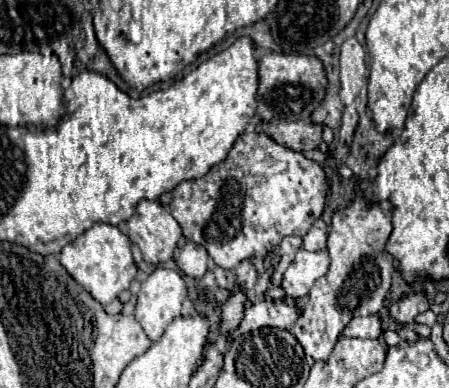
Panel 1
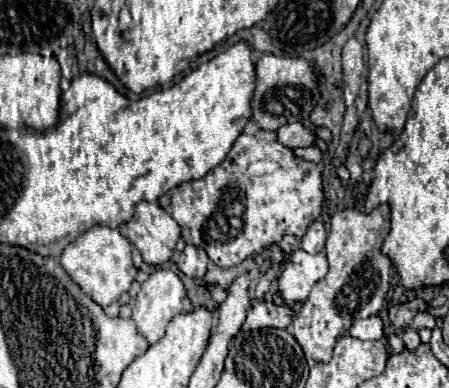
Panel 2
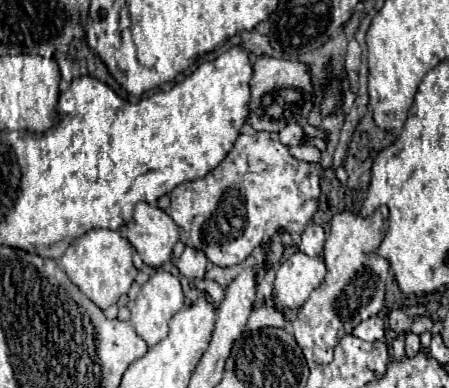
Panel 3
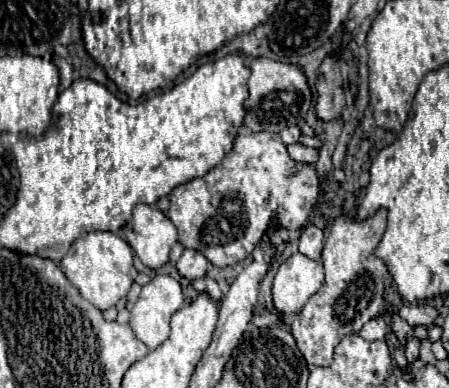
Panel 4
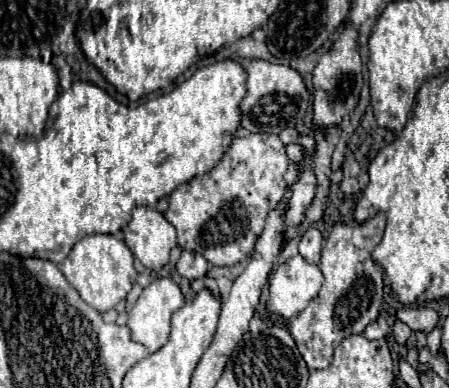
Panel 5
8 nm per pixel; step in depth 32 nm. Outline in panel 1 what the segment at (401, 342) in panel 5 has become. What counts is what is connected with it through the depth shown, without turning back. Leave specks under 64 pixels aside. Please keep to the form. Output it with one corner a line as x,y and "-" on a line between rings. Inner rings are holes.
408,294
390,306
390,316
394,318
394,322
398,326
406,326
414,320
416,314
420,314
428,308
426,304
428,304
428,300
424,294

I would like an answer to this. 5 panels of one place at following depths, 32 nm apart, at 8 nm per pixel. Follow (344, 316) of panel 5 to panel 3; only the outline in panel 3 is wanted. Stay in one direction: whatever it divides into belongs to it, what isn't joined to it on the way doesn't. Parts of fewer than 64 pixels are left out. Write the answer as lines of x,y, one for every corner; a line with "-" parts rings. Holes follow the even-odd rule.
380,206
372,216
358,216
352,212
342,212
332,218
330,236
324,244
324,264
326,264
326,278
324,282
310,294
306,304
296,312
296,318
292,320
292,334
304,354
304,358
310,364
330,364
332,352
342,336
350,334
360,322
368,320
368,316
376,316
384,306
384,294
386,294
386,278
390,274
388,262
376,254
384,234
388,228
388,208

